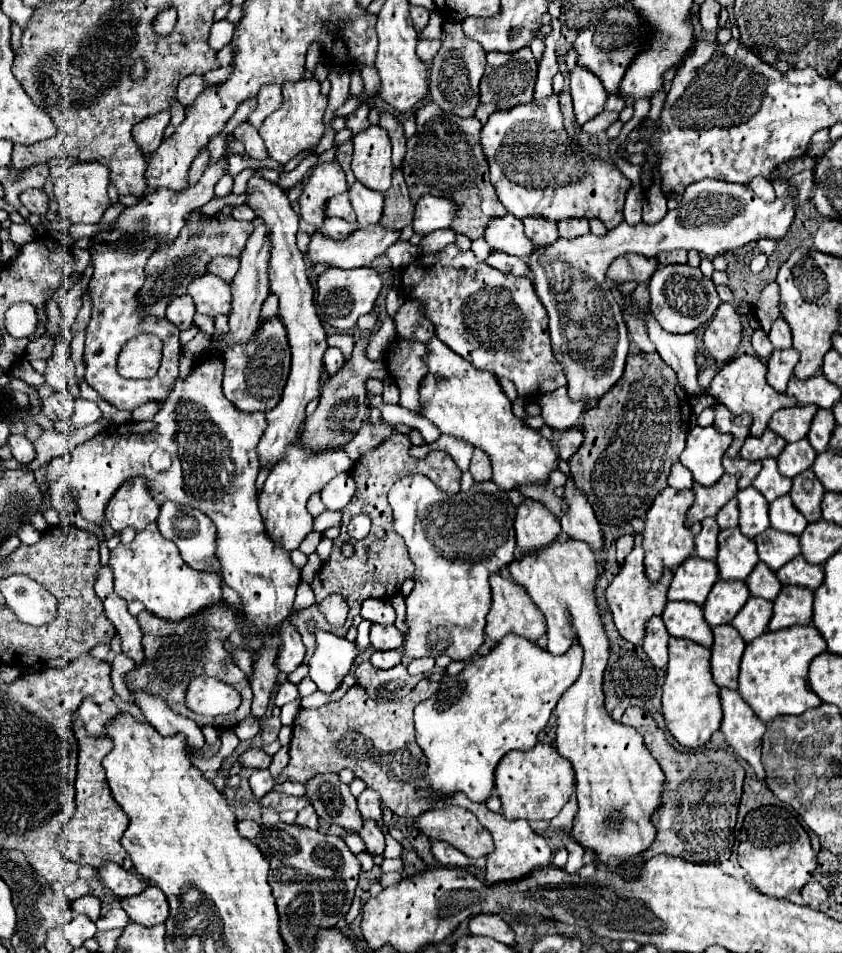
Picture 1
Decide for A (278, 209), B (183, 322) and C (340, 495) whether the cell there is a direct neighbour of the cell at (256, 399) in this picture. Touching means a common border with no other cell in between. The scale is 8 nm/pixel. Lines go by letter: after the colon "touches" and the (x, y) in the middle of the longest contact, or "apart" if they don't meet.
A: touches (290, 362)
B: apart
C: apart

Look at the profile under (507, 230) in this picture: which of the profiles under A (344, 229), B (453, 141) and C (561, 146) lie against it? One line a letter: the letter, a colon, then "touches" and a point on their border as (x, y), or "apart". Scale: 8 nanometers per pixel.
A: apart
B: touches (489, 220)
C: touches (514, 215)

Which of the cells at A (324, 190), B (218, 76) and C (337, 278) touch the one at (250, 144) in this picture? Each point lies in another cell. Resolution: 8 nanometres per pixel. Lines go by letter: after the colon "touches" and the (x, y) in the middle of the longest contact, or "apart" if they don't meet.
A: apart
B: apart
C: apart

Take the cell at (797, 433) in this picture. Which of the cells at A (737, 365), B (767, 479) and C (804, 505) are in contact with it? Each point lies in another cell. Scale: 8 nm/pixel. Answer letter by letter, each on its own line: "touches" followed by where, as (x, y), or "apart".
A: touches (776, 411)
B: apart
C: apart

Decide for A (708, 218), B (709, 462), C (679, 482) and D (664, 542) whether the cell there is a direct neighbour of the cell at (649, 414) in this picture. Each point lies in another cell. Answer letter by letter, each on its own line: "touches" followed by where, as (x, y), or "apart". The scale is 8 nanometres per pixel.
A: touches (614, 383)
B: touches (685, 442)
C: touches (670, 471)
D: touches (653, 500)

